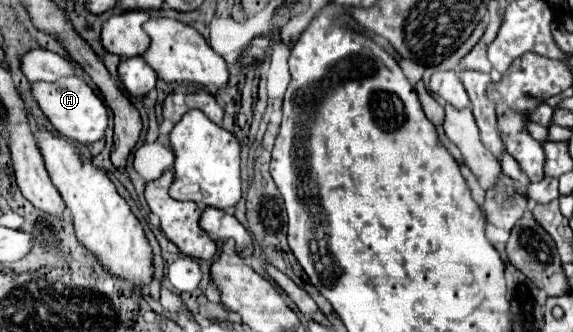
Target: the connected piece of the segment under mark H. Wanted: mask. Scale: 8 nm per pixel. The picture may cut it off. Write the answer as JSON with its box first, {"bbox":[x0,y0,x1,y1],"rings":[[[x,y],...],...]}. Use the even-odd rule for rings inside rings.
{"bbox":[31,76,109,144],"rings":[[[67,76],[55,82],[31,82],[31,94],[35,102],[39,104],[41,112],[45,114],[45,118],[53,124],[53,128],[63,138],[69,138],[81,144],[93,144],[103,136],[107,128],[107,120],[109,120],[107,108],[85,80],[77,76]]]}

